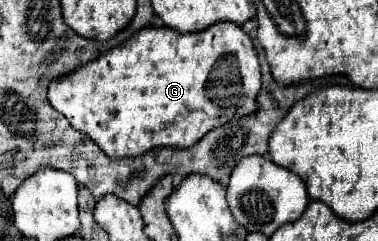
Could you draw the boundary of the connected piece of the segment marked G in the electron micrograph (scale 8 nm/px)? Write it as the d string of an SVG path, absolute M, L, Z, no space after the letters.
M215 23L213 27L205 29L205 31L199 31L199 33L189 33L189 35L183 35L183 33L177 33L175 29L169 29L169 27L147 27L147 29L141 29L135 37L131 37L125 45L121 47L115 47L111 51L107 51L105 55L101 55L101 59L95 59L79 69L75 69L73 73L61 77L61 79L55 79L51 85L49 85L49 101L51 105L63 113L69 123L73 125L73 129L89 135L101 149L107 157L115 157L115 159L121 159L121 157L139 157L155 147L179 147L179 149L187 149L191 147L193 143L199 143L199 139L203 139L205 133L209 133L211 129L219 127L219 125L225 125L229 123L231 119L239 119L239 117L245 117L245 115L253 115L257 113L257 95L259 95L259 89L261 89L261 69L259 69L259 59L257 59L257 51L253 49L253 41L251 37L237 25L233 23Z

